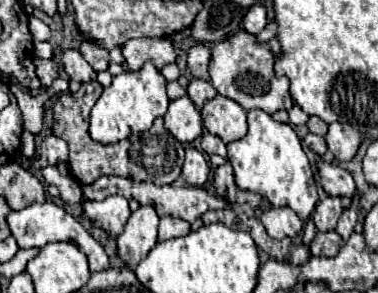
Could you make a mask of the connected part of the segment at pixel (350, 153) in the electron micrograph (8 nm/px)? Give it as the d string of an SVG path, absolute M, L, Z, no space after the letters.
M331 123L325 141L337 161L351 161L361 145L361 135L347 123Z

